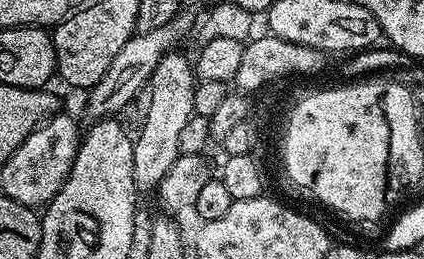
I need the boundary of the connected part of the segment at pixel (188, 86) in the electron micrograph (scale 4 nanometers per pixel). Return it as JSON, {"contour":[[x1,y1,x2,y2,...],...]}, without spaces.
{"contour":[[177,52,165,53,149,77,147,119,136,132,132,151,132,174,137,190,141,193,156,190,159,182,167,176,171,164,180,156,180,131,194,114,195,71,190,58,188,61]]}

